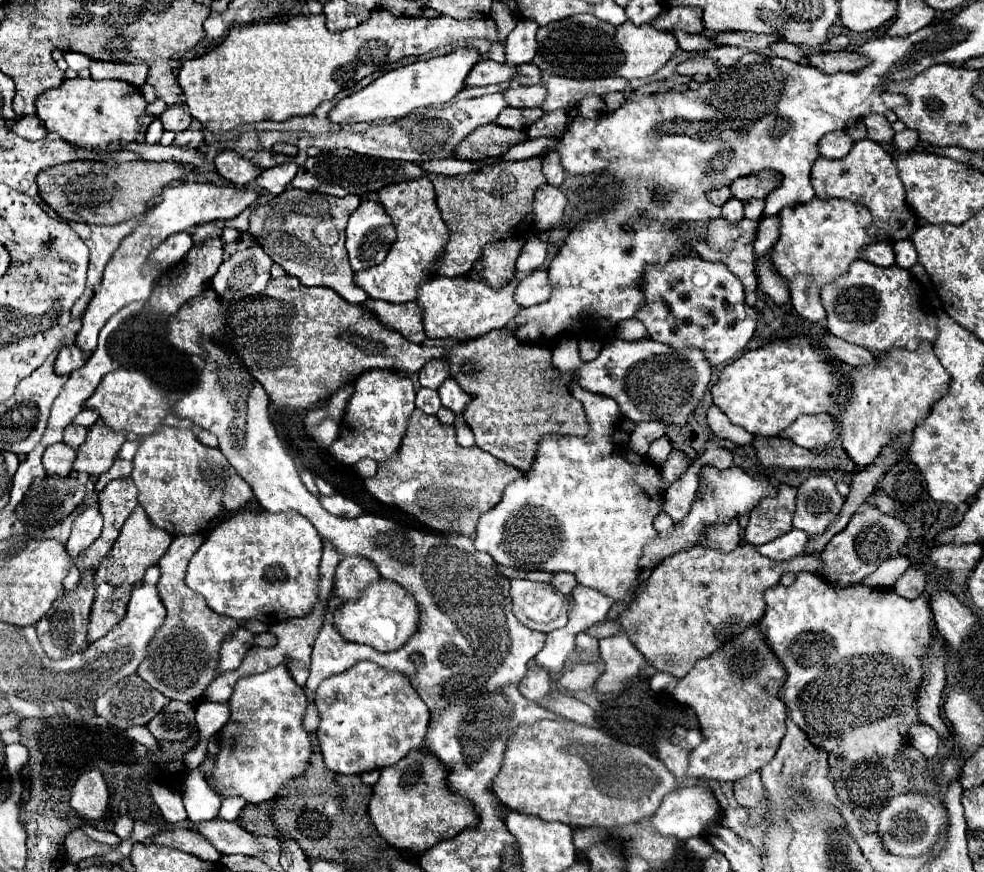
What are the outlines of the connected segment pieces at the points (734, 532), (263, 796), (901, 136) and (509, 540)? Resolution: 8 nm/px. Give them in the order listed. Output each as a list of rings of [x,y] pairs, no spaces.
[[[733,518],[733,522],[725,526],[713,526],[713,530],[709,530],[709,538],[705,538],[705,542],[701,544],[715,550],[731,552],[733,548],[739,546],[739,542],[741,542],[741,526],[739,520]]]
[[[285,666],[237,680],[229,698],[231,716],[219,730],[219,752],[211,772],[213,788],[221,798],[239,796],[249,804],[273,800],[279,788],[307,770],[311,740],[303,728],[303,714],[309,704],[305,690],[297,686]]]
[[[905,128],[905,130],[901,130],[901,132],[897,132],[897,134],[893,136],[893,142],[895,142],[895,146],[901,148],[901,150],[913,150],[913,148],[917,146],[917,142],[919,142],[919,136],[917,136],[915,130]]]
[[[573,384],[573,394],[583,402],[585,406],[585,412],[587,412],[587,420],[589,420],[589,426],[591,426],[591,432],[583,438],[579,436],[557,436],[557,434],[547,434],[543,436],[543,440],[539,442],[539,448],[537,448],[537,458],[531,466],[531,470],[527,474],[523,474],[519,480],[515,480],[513,484],[509,484],[503,492],[503,500],[493,508],[489,510],[487,514],[483,514],[479,518],[479,524],[477,524],[477,534],[475,534],[475,546],[487,554],[491,554],[495,558],[497,564],[501,566],[513,566],[513,568],[523,568],[523,570],[547,570],[547,572],[571,572],[575,574],[577,582],[583,584],[583,586],[591,586],[595,590],[599,590],[601,594],[613,598],[615,602],[625,602],[629,592],[637,586],[639,582],[639,558],[643,554],[643,548],[653,540],[657,538],[657,530],[654,528],[654,520],[657,514],[661,512],[661,504],[663,504],[663,494],[665,494],[665,488],[661,486],[661,472],[659,468],[655,468],[653,464],[649,464],[647,468],[645,466],[635,466],[635,464],[629,464],[623,456],[621,456],[621,448],[617,448],[613,442],[611,442],[611,434],[619,422],[619,406],[617,402],[613,402],[613,398],[603,398],[603,396],[597,396],[597,394],[589,394],[585,392],[579,384]]]

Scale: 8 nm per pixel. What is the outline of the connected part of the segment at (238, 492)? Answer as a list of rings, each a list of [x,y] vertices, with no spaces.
[[[163,426],[151,436],[141,436],[137,440],[131,478],[139,490],[139,504],[145,508],[149,520],[171,536],[197,534],[213,518],[225,512],[237,512],[253,496],[247,482],[227,462],[223,452],[201,444],[187,428]]]

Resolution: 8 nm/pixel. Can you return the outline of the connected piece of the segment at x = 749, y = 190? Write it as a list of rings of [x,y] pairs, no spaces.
[[[761,170],[757,174],[751,174],[751,176],[745,176],[745,178],[737,178],[731,184],[731,192],[741,202],[747,202],[751,198],[765,198],[779,184],[781,184],[779,172],[775,172],[775,170]]]

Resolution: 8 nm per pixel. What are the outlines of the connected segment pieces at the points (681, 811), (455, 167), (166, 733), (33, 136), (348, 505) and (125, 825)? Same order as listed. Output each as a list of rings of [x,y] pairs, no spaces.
[[[699,784],[693,788],[683,788],[683,790],[673,790],[663,798],[663,804],[659,806],[659,812],[655,812],[649,818],[649,824],[659,832],[659,834],[669,834],[677,836],[681,840],[687,840],[691,836],[699,836],[705,830],[705,824],[713,822],[719,818],[719,804],[711,792],[709,786]]]
[[[455,156],[451,158],[445,158],[445,160],[429,160],[429,162],[423,162],[421,168],[427,172],[427,174],[441,174],[441,176],[463,176],[463,174],[469,174],[469,172],[475,172],[479,170],[479,162],[473,162],[473,160],[459,160]]]
[[[171,700],[165,710],[161,710],[149,724],[149,732],[157,740],[165,742],[175,742],[175,740],[185,740],[195,732],[195,710],[191,704]]]
[[[25,116],[25,118],[19,118],[11,130],[21,136],[21,138],[27,138],[27,140],[41,140],[47,136],[47,130],[45,126],[41,124],[41,120],[37,116]]]
[[[333,494],[333,496],[319,496],[319,502],[321,506],[335,514],[335,516],[343,516],[343,518],[355,518],[359,516],[363,510],[349,498],[343,498],[341,494]]]
[[[125,814],[125,816],[121,816],[117,822],[115,822],[115,830],[113,830],[119,838],[123,838],[123,840],[129,840],[131,838],[131,832],[133,832],[133,820]]]

